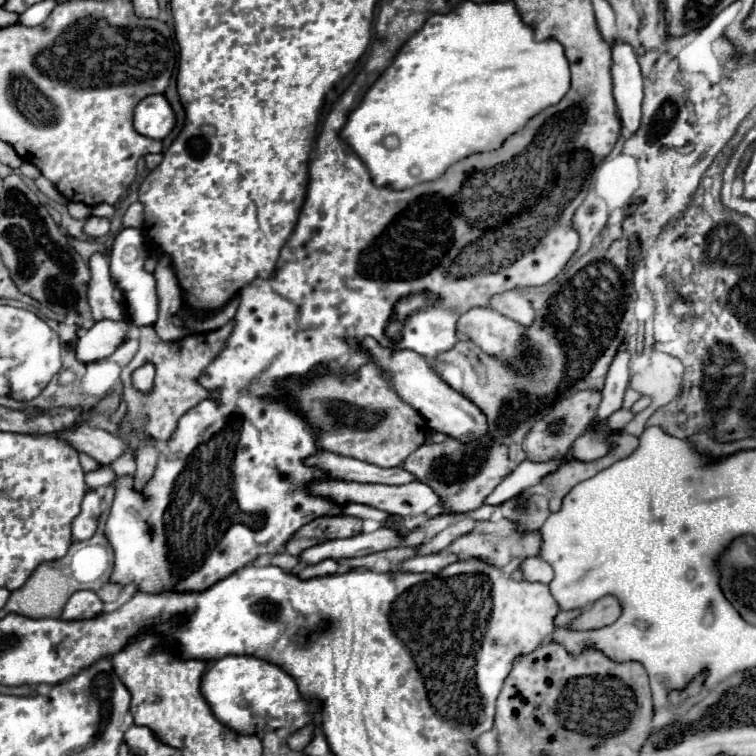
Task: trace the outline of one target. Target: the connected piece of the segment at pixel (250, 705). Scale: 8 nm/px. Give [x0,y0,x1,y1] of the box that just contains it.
[202,656,314,734]

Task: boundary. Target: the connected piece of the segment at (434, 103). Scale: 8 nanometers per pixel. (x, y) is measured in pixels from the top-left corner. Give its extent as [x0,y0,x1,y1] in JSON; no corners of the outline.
[342,2,570,190]

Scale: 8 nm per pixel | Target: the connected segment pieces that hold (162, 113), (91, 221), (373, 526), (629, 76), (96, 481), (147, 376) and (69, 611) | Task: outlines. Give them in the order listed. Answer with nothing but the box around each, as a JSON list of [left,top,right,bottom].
[[134,94,174,140],[84,216,110,238],[340,504,390,532],[612,44,642,134],[86,466,118,490],[132,364,154,392],[62,590,104,620]]

